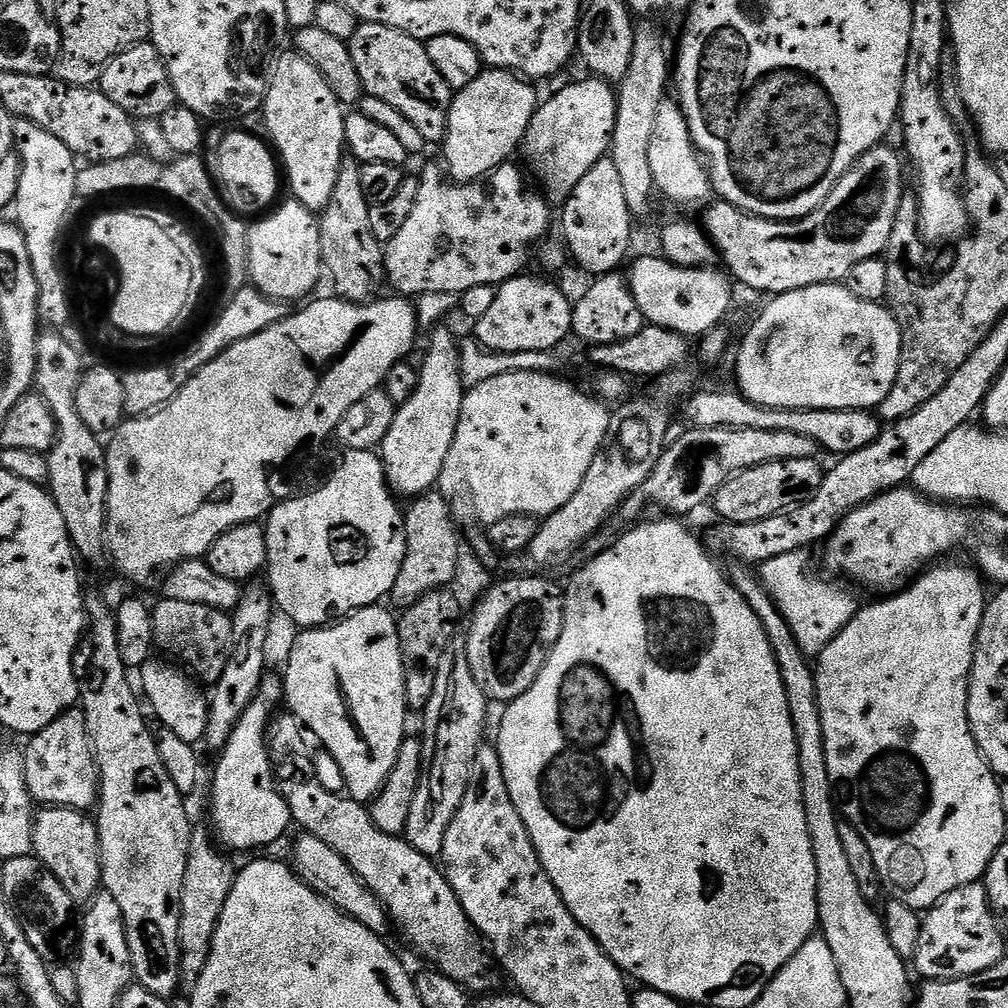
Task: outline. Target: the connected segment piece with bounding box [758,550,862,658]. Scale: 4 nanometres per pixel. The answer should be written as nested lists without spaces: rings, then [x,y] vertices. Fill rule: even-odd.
[[[794,550],[790,554],[770,558],[765,564],[759,565],[758,575],[774,606],[778,606],[782,618],[786,618],[786,626],[790,626],[794,642],[798,642],[805,656],[816,658],[819,657],[820,651],[856,617],[862,604],[861,601],[856,601],[851,587],[843,583],[835,584],[832,580],[823,580],[820,577],[821,569],[818,564],[816,569],[816,564],[812,561],[812,554],[808,550]]]

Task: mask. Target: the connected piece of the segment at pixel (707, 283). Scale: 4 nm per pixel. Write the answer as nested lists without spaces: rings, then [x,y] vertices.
[[[663,258],[638,261],[630,275],[630,283],[634,300],[638,302],[645,321],[681,332],[689,338],[699,338],[710,329],[723,325],[724,315],[732,304],[734,284],[723,271],[715,272],[714,269],[712,266],[679,268]]]

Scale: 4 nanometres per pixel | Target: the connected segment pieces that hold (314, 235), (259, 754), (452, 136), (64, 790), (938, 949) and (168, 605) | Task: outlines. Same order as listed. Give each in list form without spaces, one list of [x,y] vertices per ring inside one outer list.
[[[288,198],[281,206],[280,212],[275,212],[268,214],[273,216],[265,215],[260,218],[265,220],[257,219],[257,224],[253,223],[249,227],[248,275],[255,288],[272,300],[303,301],[313,295],[311,292],[315,290],[320,276],[322,280],[324,259],[320,241],[320,221],[295,198]]]
[[[265,675],[260,683],[254,702],[238,718],[238,726],[230,734],[226,746],[219,753],[220,761],[216,764],[216,773],[212,776],[212,824],[214,836],[225,849],[233,848],[236,852],[248,852],[251,848],[264,848],[267,844],[276,844],[284,836],[288,827],[293,827],[292,811],[284,800],[280,789],[276,787],[276,774],[272,771],[272,753],[270,751],[270,725],[274,719],[276,707],[281,707],[284,700],[284,685],[279,675]]]
[[[488,68],[481,72],[478,78],[474,78],[474,82],[470,82],[470,86],[459,89],[453,95],[448,132],[444,136],[442,145],[445,160],[443,163],[446,165],[447,175],[453,181],[468,184],[471,180],[483,180],[498,166],[509,163],[515,152],[517,155],[518,149],[523,145],[526,130],[538,107],[536,92],[531,86],[533,87],[525,77],[517,73],[508,72],[504,68]]]
[[[83,707],[69,708],[23,745],[26,786],[40,806],[76,808],[87,813],[95,809],[100,795],[100,771],[92,749]]]
[[[983,883],[964,884],[925,913],[914,968],[916,964],[925,981],[973,976],[1005,959],[1004,940],[1005,933],[1001,932],[992,912]]]
[[[165,599],[159,603],[152,608],[156,648],[164,651],[163,655],[175,661],[181,669],[191,673],[201,685],[216,684],[218,678],[222,678],[222,670],[226,670],[226,658],[230,654],[231,615],[201,604]]]

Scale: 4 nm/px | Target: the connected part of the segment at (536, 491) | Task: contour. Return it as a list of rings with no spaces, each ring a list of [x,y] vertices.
[[[510,372],[487,379],[486,382],[465,391],[462,414],[458,418],[458,430],[454,434],[454,446],[450,446],[450,454],[446,454],[446,466],[442,470],[438,485],[440,493],[452,505],[452,514],[457,521],[464,522],[464,519],[468,519],[481,526],[487,526],[502,518],[510,518],[510,514],[526,514],[543,518],[554,514],[554,510],[566,506],[566,502],[570,502],[570,498],[574,498],[578,486],[582,486],[582,478],[586,478],[586,470],[590,470],[590,462],[594,462],[594,458],[604,446],[604,439],[612,421],[612,412],[605,401],[592,394],[587,396],[582,389],[575,388],[570,381],[559,380],[560,378],[559,375],[550,373]]]

